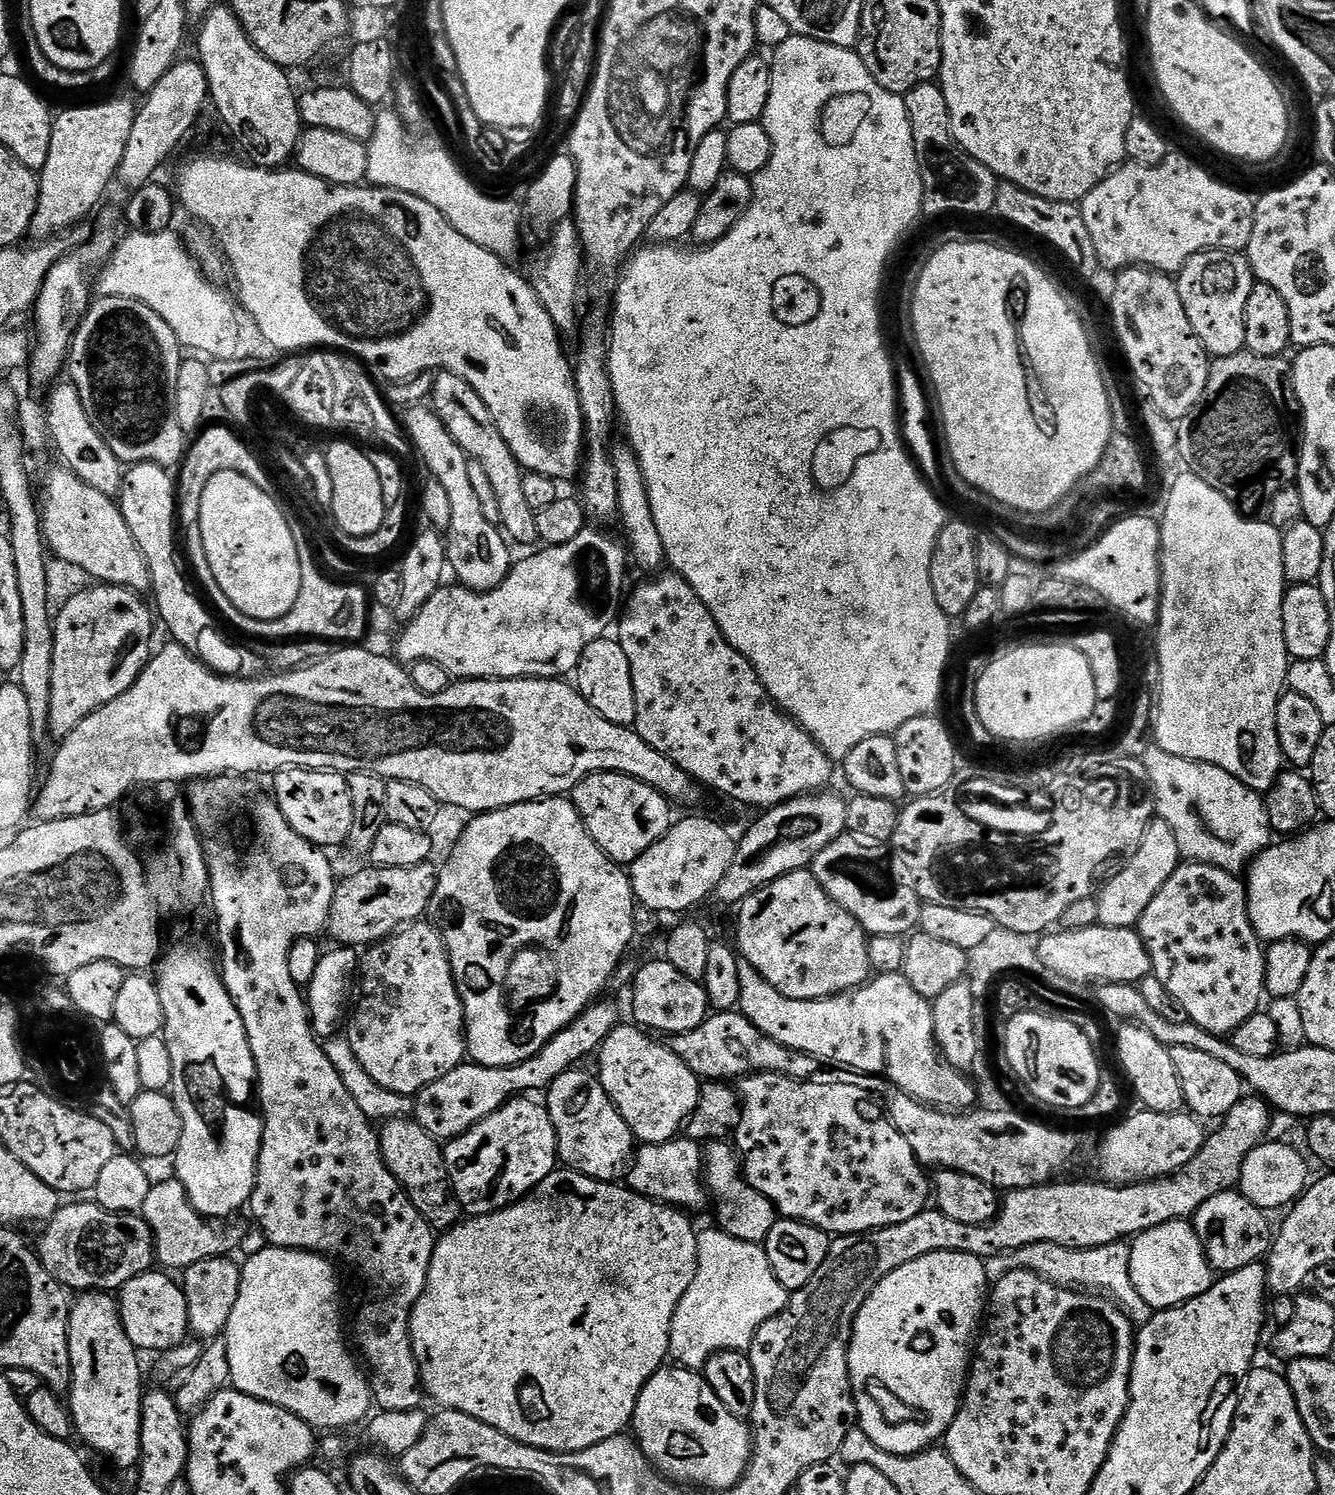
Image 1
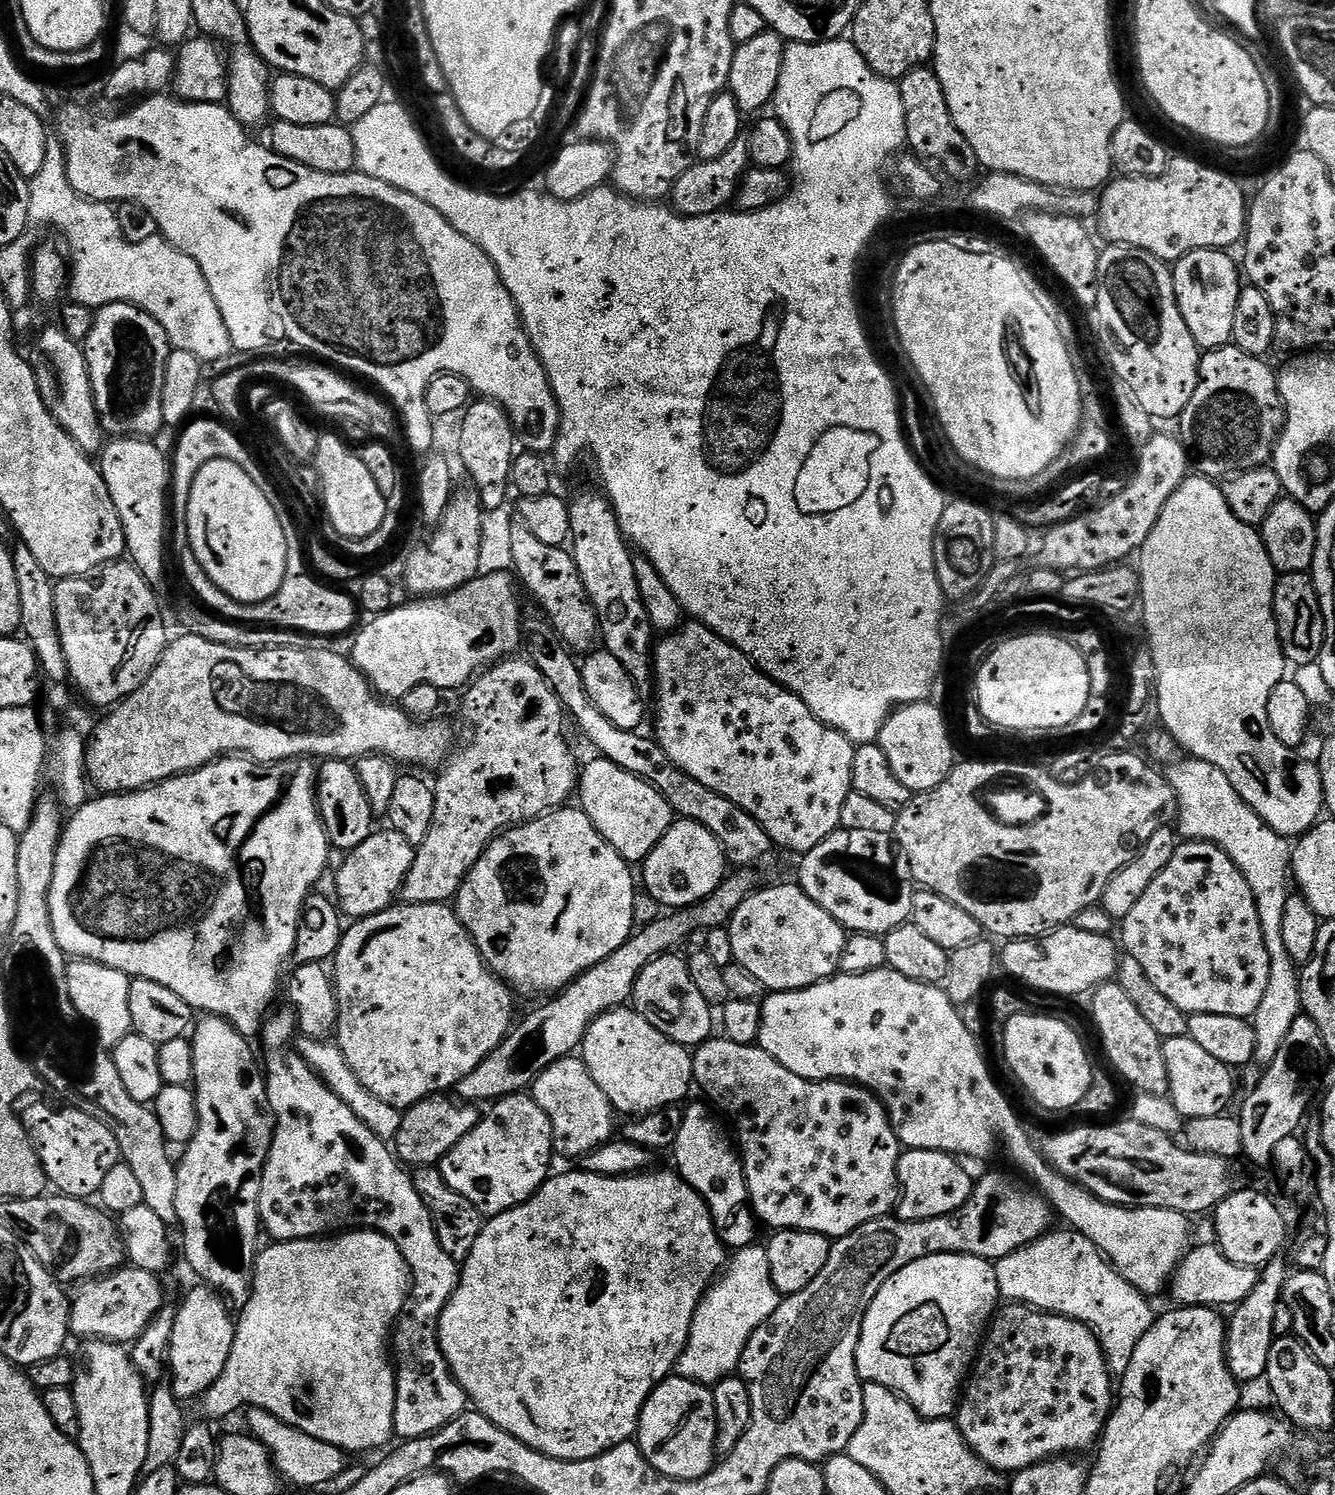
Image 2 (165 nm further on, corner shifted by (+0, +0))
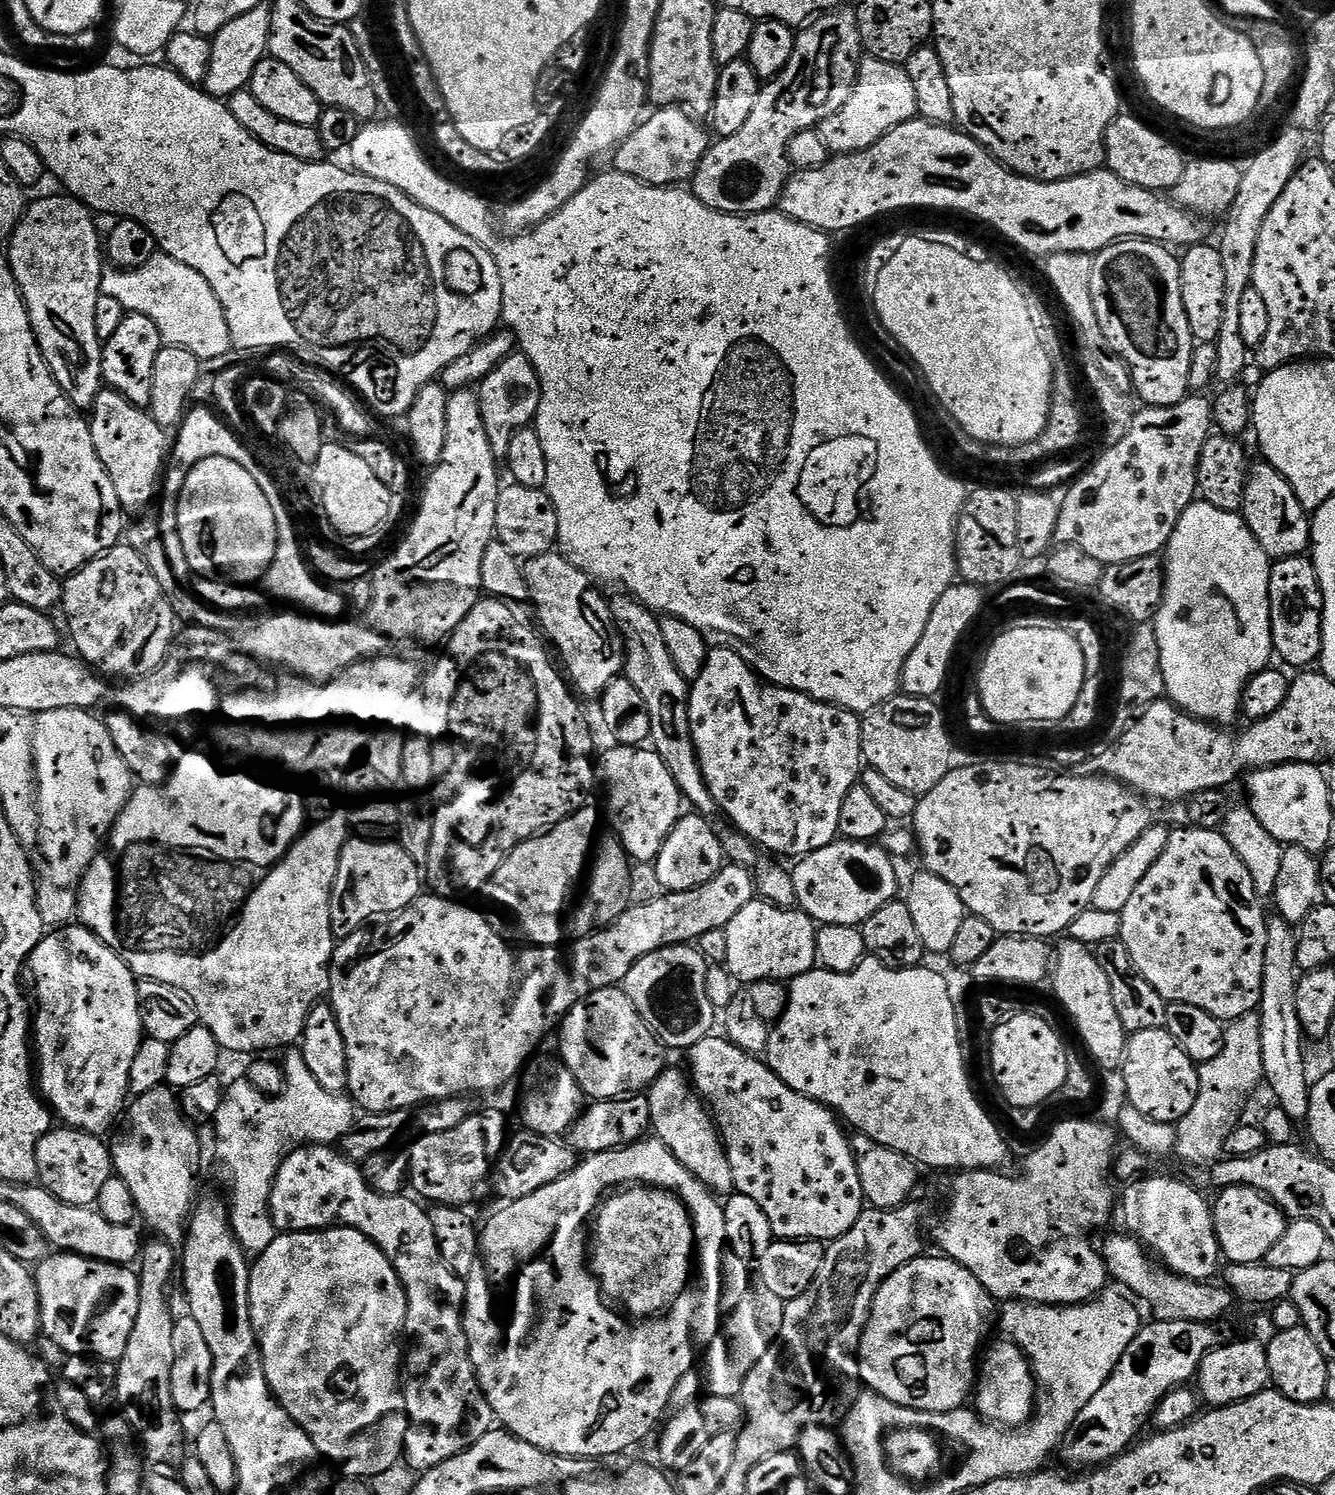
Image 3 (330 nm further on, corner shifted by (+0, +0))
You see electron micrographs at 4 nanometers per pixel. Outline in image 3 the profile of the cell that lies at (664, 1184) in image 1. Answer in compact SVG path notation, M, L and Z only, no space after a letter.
M520 1130L513 1140L511 1137L505 1143L503 1152L495 1161L490 1185L501 1196L501 1201L521 1200L526 1194L534 1194L534 1190L542 1190L542 1186L550 1186L550 1182L558 1182L558 1178L566 1178L577 1163L578 1153L568 1145L567 1139Z

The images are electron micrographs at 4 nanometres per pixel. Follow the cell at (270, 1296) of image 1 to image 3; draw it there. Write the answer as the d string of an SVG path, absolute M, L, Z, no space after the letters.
M325 1228L318 1232L286 1232L277 1235L270 1246L251 1265L248 1273L248 1301L252 1325L256 1331L256 1343L260 1357L264 1359L264 1373L272 1388L272 1395L294 1418L294 1422L314 1442L325 1461L344 1464L343 1475L348 1478L371 1478L382 1474L390 1466L401 1463L408 1429L408 1411L402 1387L402 1337L406 1322L406 1290L386 1254L366 1234L353 1228Z

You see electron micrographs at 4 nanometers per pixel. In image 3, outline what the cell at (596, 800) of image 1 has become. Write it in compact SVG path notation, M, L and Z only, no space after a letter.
M631 744L612 746L604 757L599 757L598 772L602 777L602 788L604 784L604 796L608 799L609 817L607 816L607 819L610 821L610 828L616 839L633 861L655 861L666 838L672 833L682 815L682 809L680 809L682 797L674 782L674 774L670 774L666 762L662 762L662 758L651 747Z

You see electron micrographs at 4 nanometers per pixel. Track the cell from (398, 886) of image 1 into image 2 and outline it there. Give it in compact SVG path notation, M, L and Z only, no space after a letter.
M505 658L492 665L491 668L481 671L479 675L473 679L472 683L467 685L466 691L463 693L464 701L460 704L460 716L468 723L468 737L464 740L464 745L457 747L455 751L449 755L446 763L443 765L441 774L437 780L434 780L436 790L436 813L434 814L434 822L430 834L426 838L426 842L418 845L416 861L410 870L410 874L406 874L404 886L402 889L402 900L405 904L442 904L451 901L456 893L460 891L462 882L468 876L468 871L476 865L478 858L482 858L482 854L488 849L489 844L500 835L504 829L516 827L530 820L537 820L538 817L546 812L551 812L557 808L563 808L569 803L568 800L573 799L574 793L578 788L578 764L576 768L576 760L568 753L568 740L564 737L564 720L566 724L566 713L564 708L558 702L558 698L552 693L552 687L546 682L546 678L535 668L532 661L527 658Z

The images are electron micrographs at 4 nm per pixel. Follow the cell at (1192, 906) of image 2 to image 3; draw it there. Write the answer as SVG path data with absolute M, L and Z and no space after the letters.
M1176 826L1170 842L1166 842L1166 854L1150 866L1146 878L1134 890L1134 898L1120 911L1118 939L1130 950L1142 978L1169 1004L1198 1006L1198 1010L1206 1010L1206 1014L1214 1014L1222 1022L1231 1022L1260 1006L1268 925L1263 903L1246 862L1238 858L1223 831Z

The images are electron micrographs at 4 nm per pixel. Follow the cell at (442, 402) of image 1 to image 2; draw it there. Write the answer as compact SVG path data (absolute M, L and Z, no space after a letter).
M516 522L508 536L508 552L512 555L511 567L519 583L523 587L525 584L529 594L544 607L543 615L556 627L564 643L576 654L597 651L602 640L600 623L594 606L588 600L571 551L567 547L555 548L546 546L546 542L538 542L523 522Z

